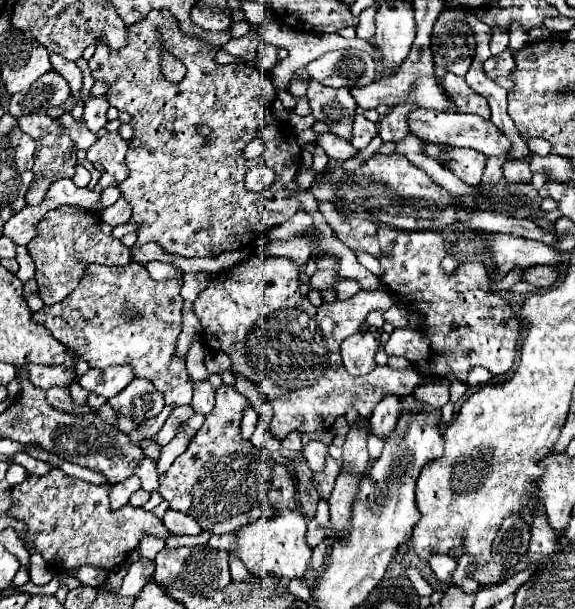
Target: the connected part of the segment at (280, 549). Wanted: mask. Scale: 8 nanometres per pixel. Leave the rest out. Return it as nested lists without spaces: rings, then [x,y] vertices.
[[[284,509],[272,519],[258,519],[256,523],[242,527],[236,537],[238,549],[234,555],[240,557],[248,571],[254,575],[278,575],[288,579],[302,577],[312,557],[312,547],[306,543],[306,517],[296,509]]]

